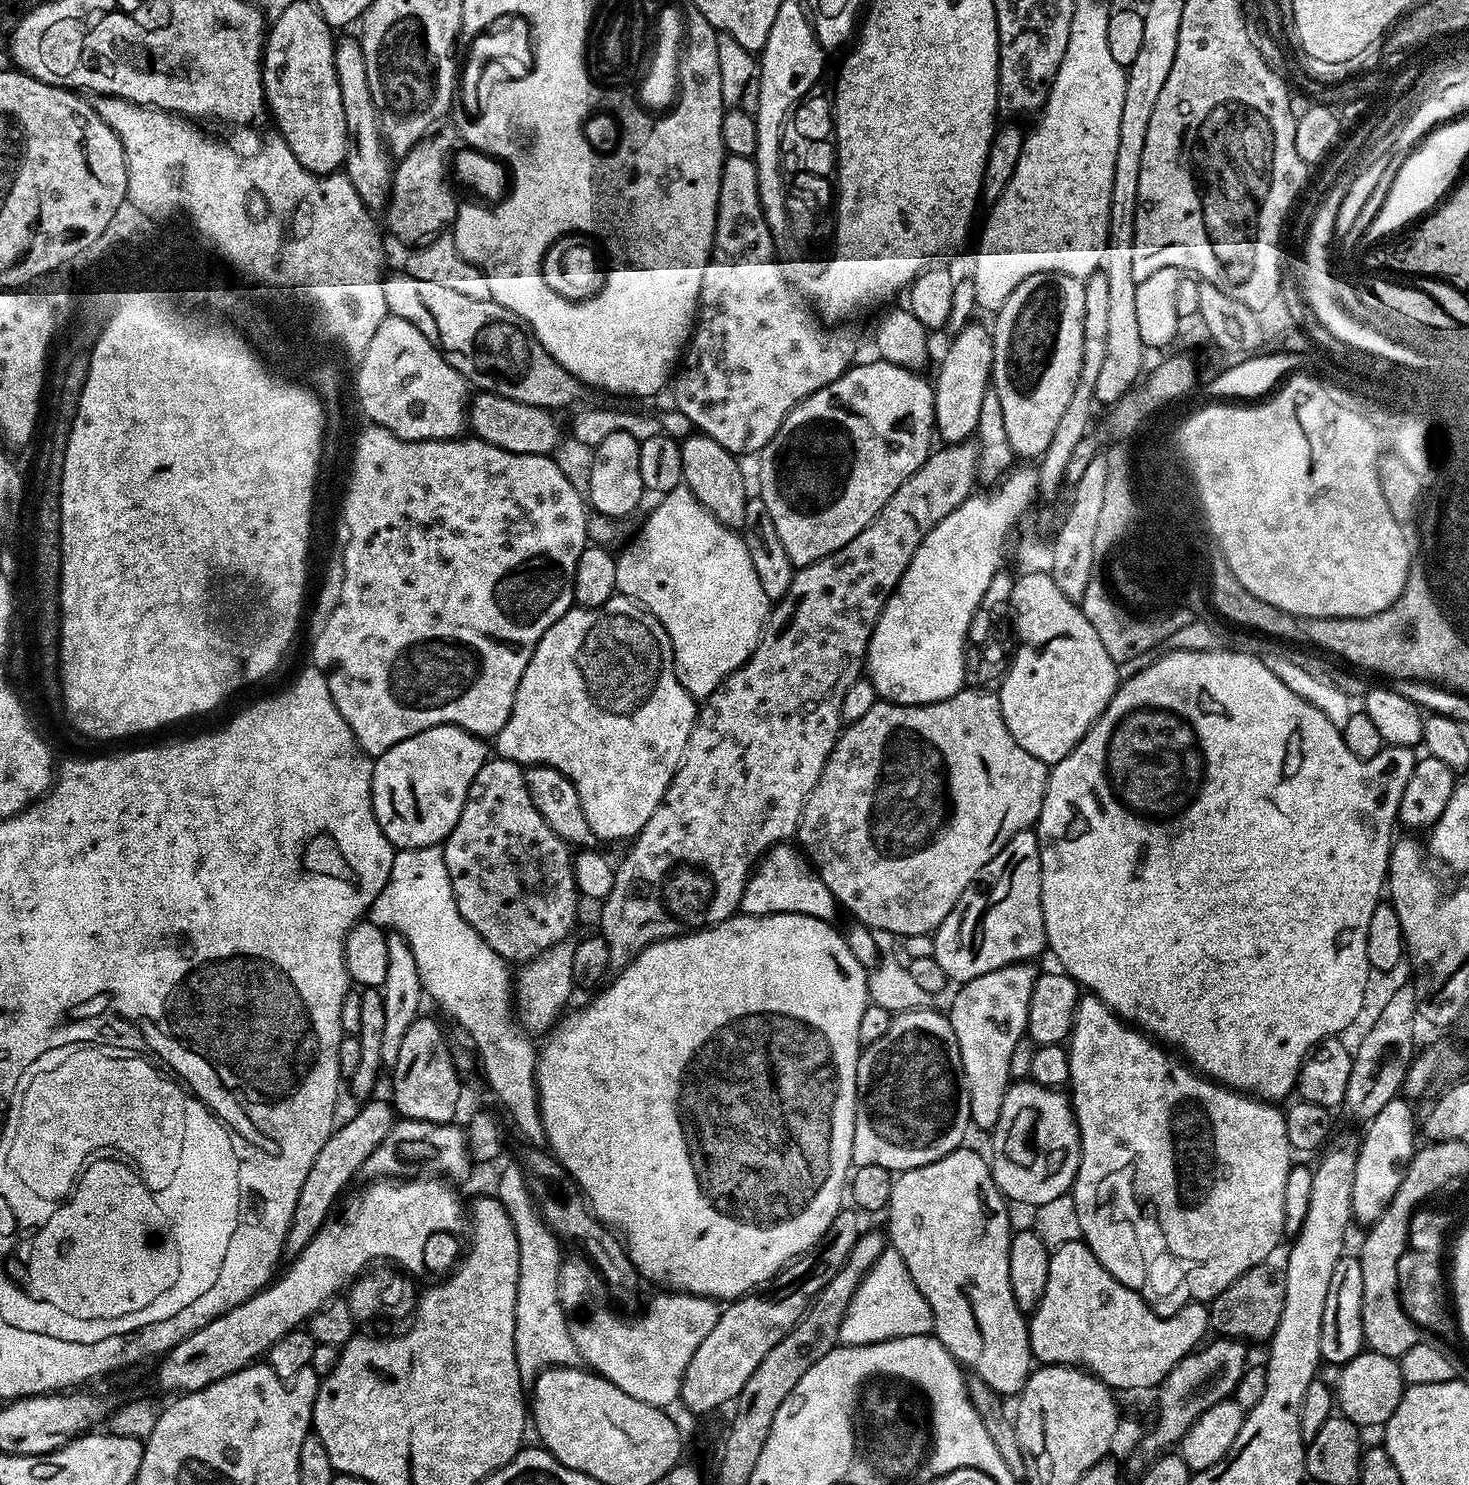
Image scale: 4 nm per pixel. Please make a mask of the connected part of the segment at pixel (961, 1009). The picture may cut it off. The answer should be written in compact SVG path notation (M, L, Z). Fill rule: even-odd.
M1032 962L1002 966L998 970L990 970L990 974L978 974L978 978L970 978L959 985L956 997L952 1000L952 1009L946 1015L954 1030L954 1038L958 1038L958 1054L962 1058L962 1074L966 1074L966 1086L970 1090L970 1118L975 1127L995 1129L1004 1096L1008 1093L1008 1085L1013 1083L1010 1074L1010 1058L1015 1044L1024 1037L1028 1030L1030 1014L1030 994L1034 990L1034 982L1038 975L1037 965Z

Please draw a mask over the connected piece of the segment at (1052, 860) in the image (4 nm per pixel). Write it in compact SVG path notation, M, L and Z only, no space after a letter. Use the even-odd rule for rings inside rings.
M1235 647L1198 650L1178 649L1157 658L1153 664L1145 663L1140 672L1125 679L1110 698L1106 710L1093 723L1088 731L1074 746L1066 758L1051 765L1048 773L1048 789L1042 802L1040 819L1034 825L1036 841L1040 843L1040 897L1042 898L1042 914L1044 915L1044 938L1047 947L1052 948L1061 969L1067 972L1081 989L1087 990L1115 1012L1121 1020L1135 1026L1139 1031L1158 1038L1159 1043L1175 1050L1197 1072L1223 1084L1226 1088L1234 1088L1250 1096L1269 1102L1280 1102L1283 1096L1293 1095L1296 1079L1304 1060L1309 1052L1320 1043L1322 1038L1336 1038L1344 1032L1360 1016L1364 1008L1364 991L1368 988L1370 969L1366 958L1366 929L1370 927L1370 914L1374 914L1376 905L1381 903L1382 893L1386 888L1388 878L1388 856L1392 853L1394 833L1392 827L1397 827L1402 802L1402 790L1406 790L1406 782L1410 782L1410 774L1418 759L1417 753L1411 748L1394 748L1384 746L1376 756L1362 760L1347 749L1343 734L1336 729L1330 718L1310 702L1304 701L1270 670L1259 655L1251 656L1248 650L1237 650Z

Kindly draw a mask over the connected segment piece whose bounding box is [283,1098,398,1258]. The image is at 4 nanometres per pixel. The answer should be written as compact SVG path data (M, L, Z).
M369 1098L359 1105L360 1109L345 1122L341 1123L326 1138L322 1150L318 1150L310 1170L306 1174L306 1182L302 1182L302 1190L298 1194L298 1202L294 1206L292 1221L288 1227L288 1233L284 1239L283 1255L295 1258L300 1251L312 1241L318 1234L318 1230L324 1225L324 1221L333 1215L332 1203L340 1196L340 1191L352 1180L355 1172L359 1173L364 1167L366 1158L374 1154L374 1150L390 1134L393 1124L398 1116L393 1105L387 1099L376 1100Z

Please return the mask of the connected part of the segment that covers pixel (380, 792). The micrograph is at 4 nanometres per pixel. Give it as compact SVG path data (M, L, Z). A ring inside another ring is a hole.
M443 724L422 730L422 734L414 734L375 757L372 766L372 809L378 818L378 826L382 826L382 834L386 834L393 849L425 848L447 840L462 814L474 774L478 774L490 758L489 745L487 748L484 744L487 743L481 737L453 724Z

